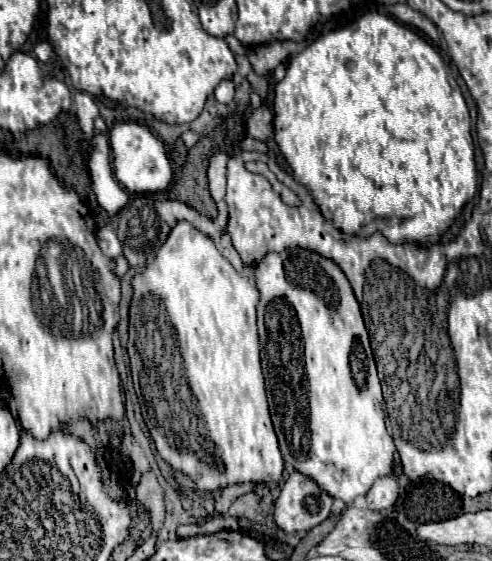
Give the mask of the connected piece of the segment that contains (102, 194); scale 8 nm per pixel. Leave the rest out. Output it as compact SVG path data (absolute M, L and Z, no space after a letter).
M98 136L94 142L96 144L90 150L90 158L88 158L88 172L92 178L92 190L98 198L98 204L110 216L114 216L128 202L128 192L114 178L108 136Z

